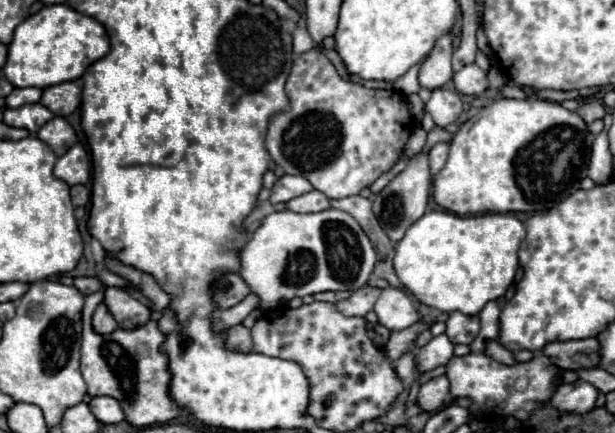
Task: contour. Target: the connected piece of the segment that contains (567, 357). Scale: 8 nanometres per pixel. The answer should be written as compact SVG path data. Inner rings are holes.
M566 340L566 342L550 342L542 348L542 354L552 360L560 370L580 370L598 366L598 340Z

